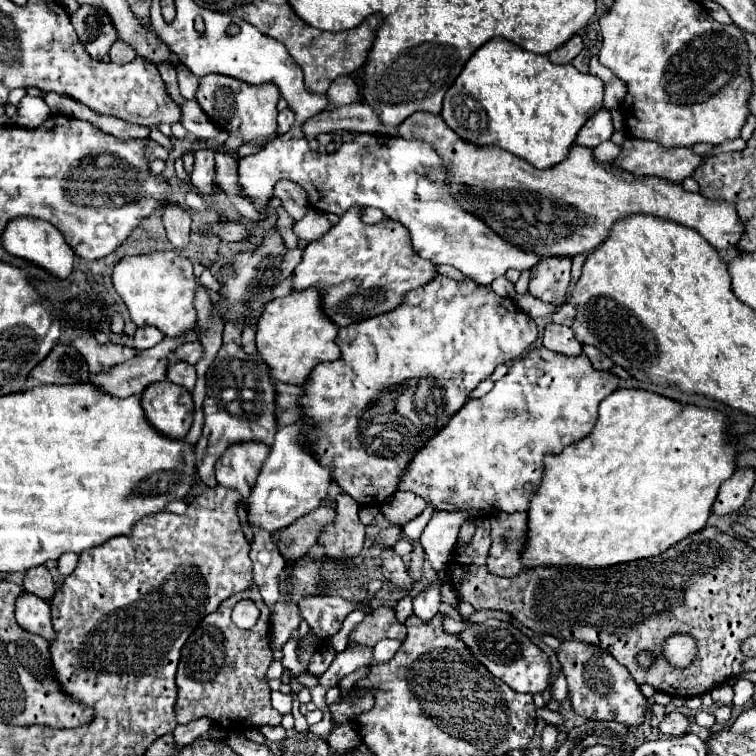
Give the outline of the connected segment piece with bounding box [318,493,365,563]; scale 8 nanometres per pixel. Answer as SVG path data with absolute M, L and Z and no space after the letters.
M350 495L336 497L336 521L322 531L318 543L326 545L326 555L345 563L351 562L361 552L365 529L358 519L358 503Z

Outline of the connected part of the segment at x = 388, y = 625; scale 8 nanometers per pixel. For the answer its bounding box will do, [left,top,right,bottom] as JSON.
[348,605,406,647]

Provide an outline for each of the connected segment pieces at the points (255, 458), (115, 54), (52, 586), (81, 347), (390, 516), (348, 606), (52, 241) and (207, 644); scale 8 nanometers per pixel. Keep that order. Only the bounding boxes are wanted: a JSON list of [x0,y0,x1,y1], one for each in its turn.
[[216,443,270,503],[110,41,136,63],[24,565,56,601],[72,337,138,375],[380,491,426,527],[298,595,358,639],[2,217,74,279],[176,585,282,731]]

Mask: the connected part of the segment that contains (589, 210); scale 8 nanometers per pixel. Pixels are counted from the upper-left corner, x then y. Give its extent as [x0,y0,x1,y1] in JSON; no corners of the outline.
[398,111,742,257]

